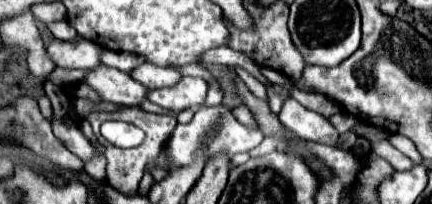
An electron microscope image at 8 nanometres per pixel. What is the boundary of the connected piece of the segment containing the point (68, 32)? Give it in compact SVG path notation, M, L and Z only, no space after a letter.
M67 20L53 22L47 25L47 29L57 39L68 41L77 35L76 30L67 23Z

